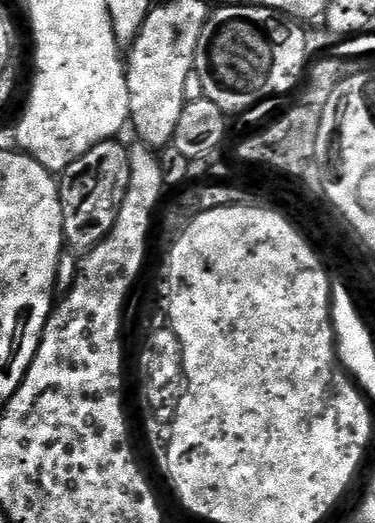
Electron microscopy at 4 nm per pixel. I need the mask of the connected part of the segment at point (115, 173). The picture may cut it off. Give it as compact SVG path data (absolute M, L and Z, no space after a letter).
M114 138L91 146L91 150L87 150L87 154L75 158L75 162L71 162L71 166L67 166L67 170L60 173L59 187L61 189L61 205L63 206L63 234L68 251L74 254L84 254L91 251L103 238L107 238L107 234L115 226L117 212L121 208L123 198L127 194L127 186L131 182L129 148L126 145L121 145L121 142L120 139Z

